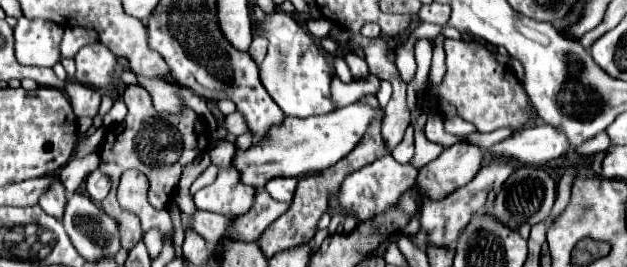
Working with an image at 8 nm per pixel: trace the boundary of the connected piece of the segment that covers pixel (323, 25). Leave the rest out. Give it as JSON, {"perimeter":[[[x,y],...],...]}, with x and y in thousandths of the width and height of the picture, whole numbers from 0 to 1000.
{"perimeter":[[[510,67],[510,75],[491,75],[491,82],[488,82],[488,112],[491,112],[501,142],[517,142],[517,135],[523,135],[526,82],[523,82],[520,67]]]}

